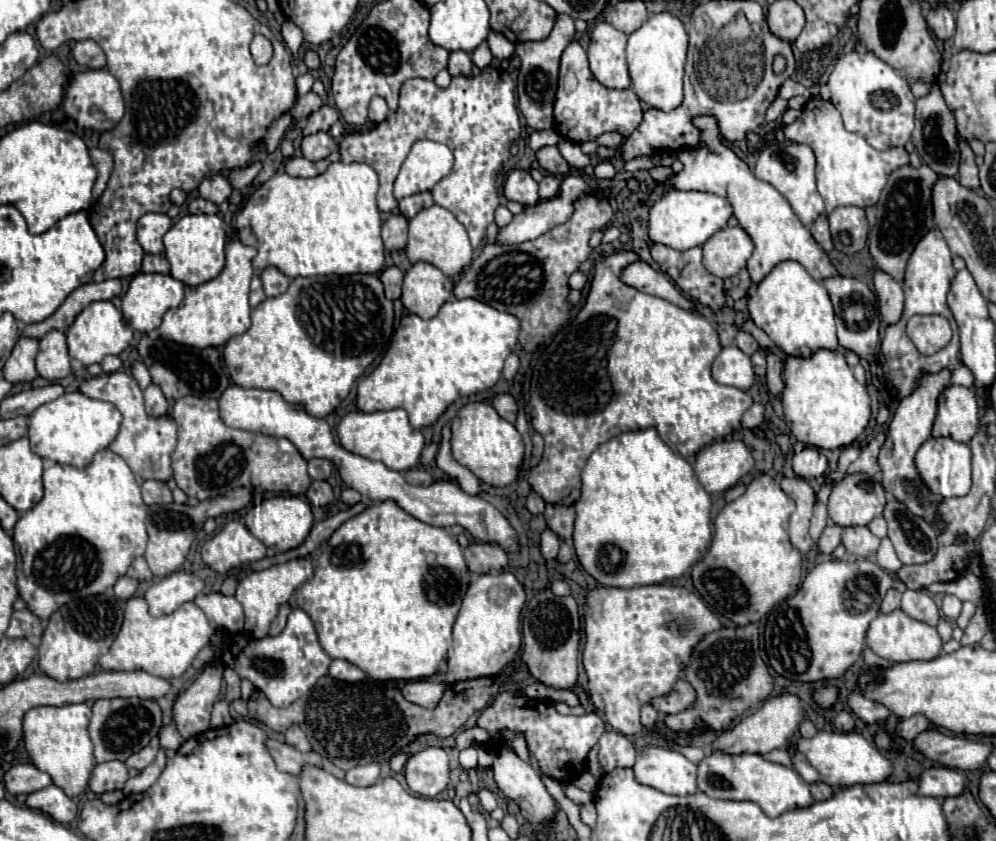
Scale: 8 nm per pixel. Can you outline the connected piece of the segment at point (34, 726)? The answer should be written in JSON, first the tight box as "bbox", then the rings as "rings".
{"bbox":[24,702,94,798],"rings":[[[86,702],[80,704],[66,704],[66,706],[38,706],[26,712],[24,716],[24,746],[38,770],[46,772],[52,776],[52,782],[62,788],[70,798],[82,794],[88,786],[88,778],[94,768],[94,756],[92,756],[92,742],[88,738],[88,720],[90,720],[90,706]]]}

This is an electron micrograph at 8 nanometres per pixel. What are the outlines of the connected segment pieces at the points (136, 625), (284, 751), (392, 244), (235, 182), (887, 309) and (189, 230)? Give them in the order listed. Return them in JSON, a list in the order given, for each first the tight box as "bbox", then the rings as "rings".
[{"bbox":[98,596,212,678],"rings":[[[134,596],[126,602],[124,622],[110,652],[100,656],[98,662],[104,670],[144,670],[164,678],[174,678],[182,676],[192,666],[192,660],[208,644],[210,636],[212,626],[194,602],[182,604],[168,616],[154,618],[148,612],[146,600],[142,596]]]},{"bbox":[268,740,346,780],"rings":[[[268,740],[268,750],[270,750],[272,758],[276,760],[278,770],[282,770],[282,772],[298,776],[304,766],[318,766],[318,768],[324,768],[326,772],[334,774],[336,778],[344,780],[346,772],[338,770],[328,758],[322,758],[320,754],[314,754],[314,752],[302,754],[300,750],[294,750],[294,746],[290,746],[286,742],[278,742],[278,740]]]},{"bbox":[382,212,408,252],"rings":[[[392,212],[382,226],[382,242],[388,252],[402,252],[408,242],[408,220]]]},{"bbox":[228,162,262,188],"rings":[[[254,162],[248,168],[236,168],[236,170],[232,170],[228,174],[228,182],[230,182],[232,188],[244,188],[244,186],[248,186],[256,178],[256,174],[260,170],[262,170],[262,164],[260,162]]]},{"bbox":[874,270,904,324],"rings":[[[876,270],[874,272],[874,288],[878,294],[878,306],[880,306],[880,316],[884,324],[894,324],[902,316],[904,310],[904,292],[902,284],[898,284],[892,276]]]},{"bbox":[164,214,226,286],"rings":[[[208,214],[182,216],[164,236],[164,254],[170,262],[170,274],[188,286],[198,286],[216,278],[224,268],[224,244],[226,230],[222,218]]]}]

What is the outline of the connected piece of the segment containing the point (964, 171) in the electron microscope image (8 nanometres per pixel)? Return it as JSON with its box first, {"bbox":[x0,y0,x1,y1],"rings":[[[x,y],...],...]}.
{"bbox":[960,140,980,190],"rings":[[[960,140],[960,150],[962,150],[962,160],[960,160],[960,184],[972,190],[980,188],[980,180],[978,180],[978,168],[974,162],[974,152],[970,150],[966,140]]]}

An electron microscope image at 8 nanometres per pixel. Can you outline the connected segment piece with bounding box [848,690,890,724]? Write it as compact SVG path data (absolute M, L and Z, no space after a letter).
M854 690L850 696L848 696L848 706L850 710L860 718L864 720L866 724L876 724L880 720L886 720L890 710L882 704L876 704L874 700L866 698L864 690Z

